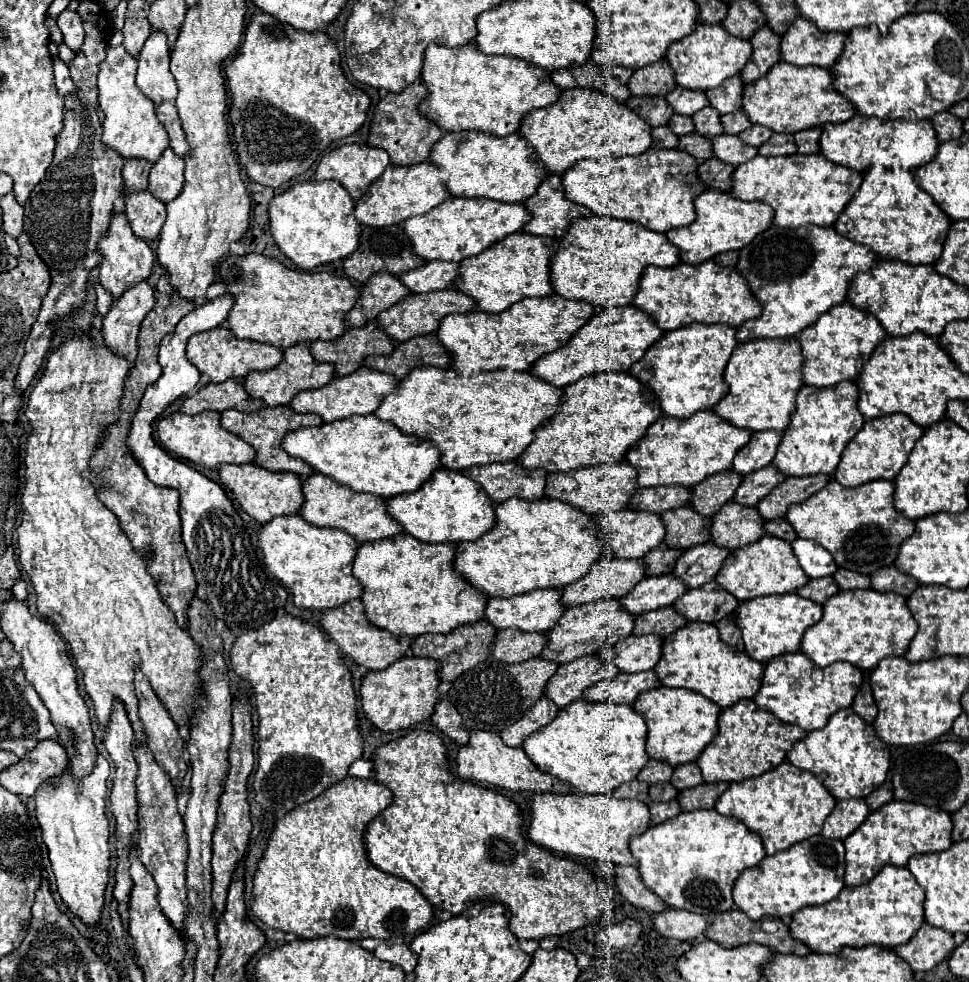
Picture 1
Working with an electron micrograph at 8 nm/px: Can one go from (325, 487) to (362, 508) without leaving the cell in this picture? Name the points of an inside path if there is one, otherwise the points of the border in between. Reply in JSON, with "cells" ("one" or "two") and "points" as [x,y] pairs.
{"cells":"one","points":[[350,510]]}

